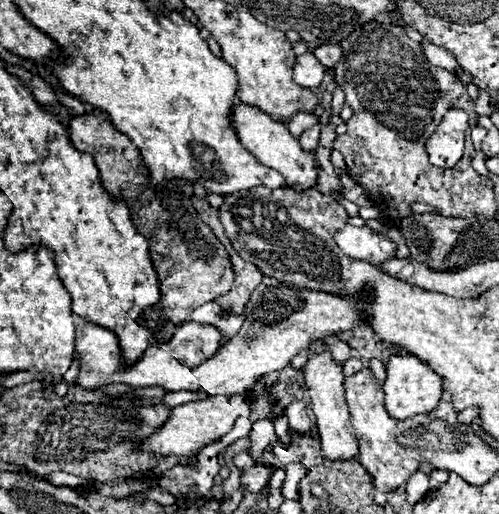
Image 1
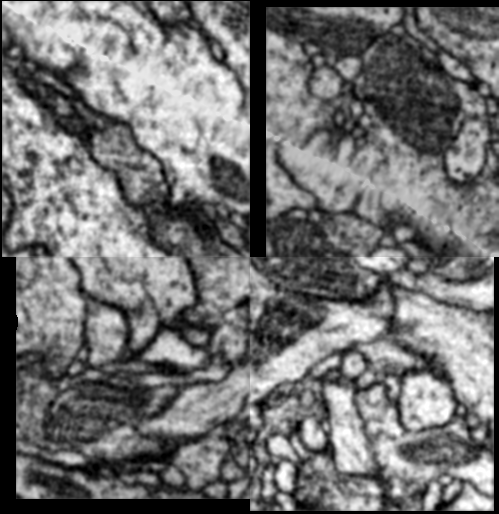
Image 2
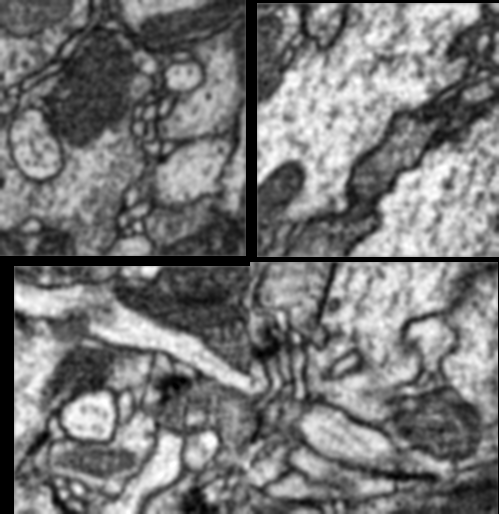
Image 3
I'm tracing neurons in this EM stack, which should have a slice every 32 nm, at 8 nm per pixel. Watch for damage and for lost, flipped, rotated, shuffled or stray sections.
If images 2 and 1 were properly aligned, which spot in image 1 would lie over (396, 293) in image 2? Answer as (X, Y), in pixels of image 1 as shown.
(381, 282)

